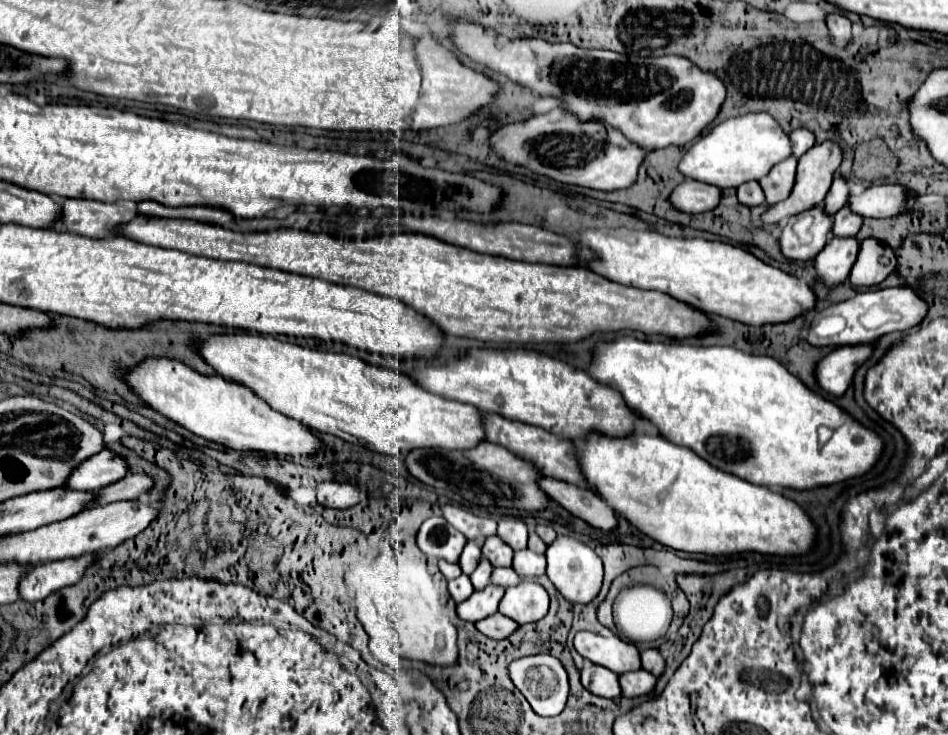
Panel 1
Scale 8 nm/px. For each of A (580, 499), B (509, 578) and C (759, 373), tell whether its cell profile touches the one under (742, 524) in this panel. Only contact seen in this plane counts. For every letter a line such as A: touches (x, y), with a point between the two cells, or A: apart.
A: touches (607, 503)
B: apart
C: touches (716, 467)

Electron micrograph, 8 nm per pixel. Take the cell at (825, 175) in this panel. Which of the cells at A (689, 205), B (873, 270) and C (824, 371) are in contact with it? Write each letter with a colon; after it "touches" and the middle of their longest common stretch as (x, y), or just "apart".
A: apart
B: apart
C: apart

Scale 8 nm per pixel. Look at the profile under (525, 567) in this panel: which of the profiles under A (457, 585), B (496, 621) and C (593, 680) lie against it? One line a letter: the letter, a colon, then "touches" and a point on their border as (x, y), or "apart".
A: apart
B: apart
C: apart

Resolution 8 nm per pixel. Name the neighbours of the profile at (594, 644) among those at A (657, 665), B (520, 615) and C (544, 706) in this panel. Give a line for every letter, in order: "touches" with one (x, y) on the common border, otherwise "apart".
A: touches (640, 660)
B: apart
C: apart

